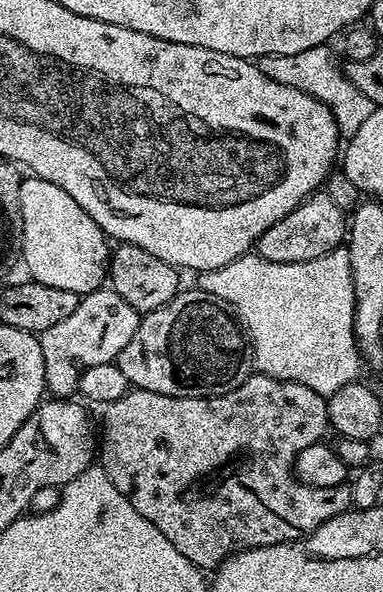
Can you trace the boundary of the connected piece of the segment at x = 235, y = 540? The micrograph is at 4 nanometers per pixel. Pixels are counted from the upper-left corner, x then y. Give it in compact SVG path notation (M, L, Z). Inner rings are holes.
M254 374L245 379L243 386L235 386L235 390L222 396L168 396L155 394L151 390L133 388L125 392L123 398L115 398L115 402L104 405L105 417L102 418L101 424L99 420L100 467L104 468L107 478L111 478L115 490L122 492L126 500L131 502L131 506L135 506L135 510L139 510L139 514L143 514L147 522L154 524L159 534L163 534L163 538L167 538L167 542L171 542L171 546L175 546L175 550L179 550L183 558L187 558L199 569L215 570L226 556L232 556L242 548L290 544L293 540L301 540L306 534L323 526L323 522L353 508L348 483L326 488L312 488L301 483L290 468L277 468L277 464L265 464L265 448L261 448L261 444L265 444L265 436L269 436L269 432L277 432L277 428L273 428L273 408L269 408L269 412L261 412L261 388L281 388L281 380Z

